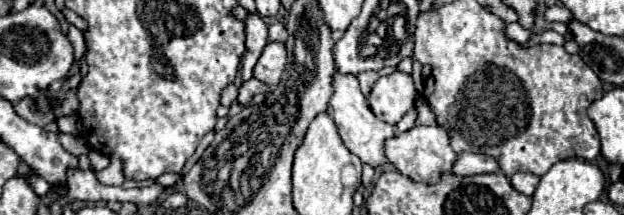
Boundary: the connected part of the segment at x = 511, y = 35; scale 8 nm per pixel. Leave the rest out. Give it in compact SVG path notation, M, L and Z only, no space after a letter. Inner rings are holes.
M517 22L505 26L505 36L507 36L509 40L513 40L513 42L519 42L519 44L521 44L521 42L527 42L533 32L535 32L535 30L525 30L525 28L519 26Z

